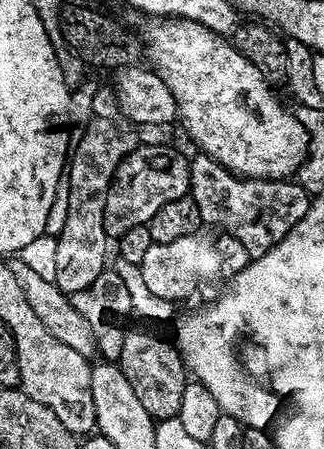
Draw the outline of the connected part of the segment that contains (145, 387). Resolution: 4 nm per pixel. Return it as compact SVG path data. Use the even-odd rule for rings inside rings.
M131 329L122 336L119 362L123 375L127 375L127 383L131 383L139 403L143 403L158 422L176 417L179 403L183 403L183 387L187 384L187 366L176 344L169 342L168 345L163 338L145 329Z

